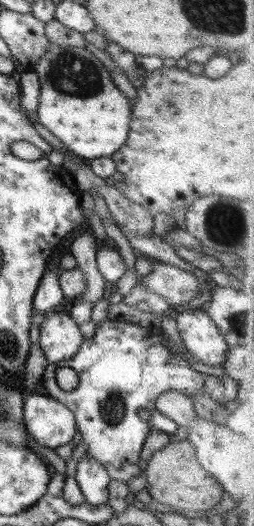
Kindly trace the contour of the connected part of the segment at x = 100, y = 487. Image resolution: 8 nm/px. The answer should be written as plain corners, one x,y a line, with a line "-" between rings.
85,455
77,463
77,472
74,475
81,488
87,503
93,505
107,504
110,498
108,490
111,481
109,474
97,463
97,459

